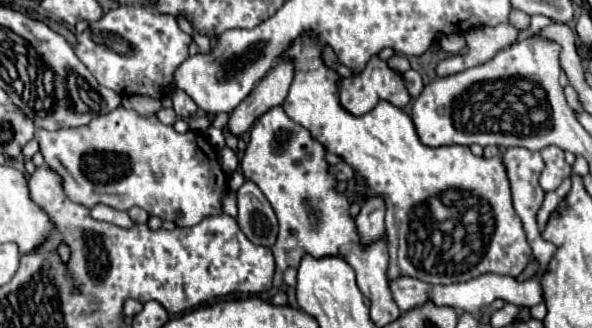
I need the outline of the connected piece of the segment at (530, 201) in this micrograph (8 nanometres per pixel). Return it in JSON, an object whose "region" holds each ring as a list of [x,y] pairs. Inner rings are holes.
{"region":[[[509,148],[503,154],[503,162],[505,162],[505,168],[507,168],[509,182],[511,182],[513,206],[515,206],[517,216],[523,222],[523,228],[525,228],[525,234],[527,234],[527,242],[529,242],[529,246],[533,250],[533,256],[541,262],[541,266],[547,266],[557,248],[551,242],[541,238],[541,230],[539,230],[539,224],[537,224],[537,212],[539,212],[539,208],[543,204],[543,196],[545,196],[545,192],[541,190],[541,186],[537,182],[539,174],[543,170],[543,158],[541,158],[539,152],[533,152],[533,150],[527,150],[527,148]]]}

